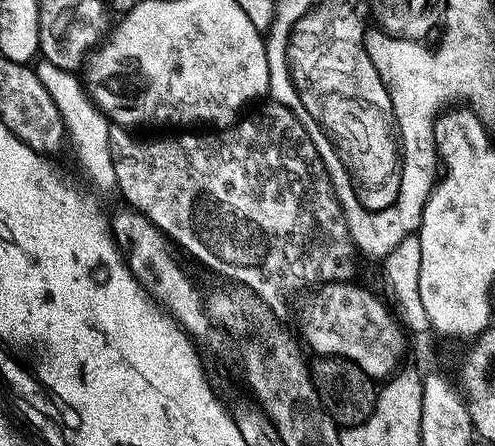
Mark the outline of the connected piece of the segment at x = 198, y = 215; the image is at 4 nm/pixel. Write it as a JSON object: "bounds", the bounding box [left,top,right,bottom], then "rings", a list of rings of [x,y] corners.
{"bounds":[109,101,357,313],"rings":[[[271,101],[267,105],[260,119],[251,119],[248,123],[240,122],[214,133],[171,133],[168,139],[155,139],[152,143],[138,143],[128,128],[111,125],[109,149],[115,174],[114,186],[119,187],[120,193],[131,202],[130,206],[134,210],[140,211],[146,219],[153,221],[153,225],[159,228],[172,244],[180,243],[197,262],[204,263],[209,270],[216,271],[219,275],[224,275],[227,278],[224,280],[232,284],[249,288],[254,295],[263,298],[272,311],[279,313],[283,307],[283,291],[291,291],[294,287],[311,289],[324,283],[342,283],[350,280],[354,276],[351,274],[355,271],[354,255],[357,255],[357,249],[352,242],[342,207],[334,195],[328,164],[314,147],[305,125],[301,125],[301,121],[297,121],[297,117],[281,104]]]}

